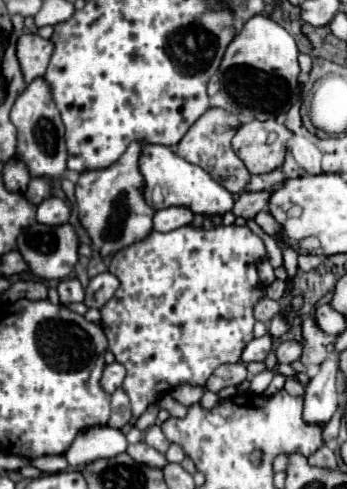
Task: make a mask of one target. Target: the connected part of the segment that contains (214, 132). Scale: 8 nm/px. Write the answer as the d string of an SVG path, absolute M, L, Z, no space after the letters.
M210 107L190 129L188 133L180 139L176 145L176 155L202 167L214 181L218 181L226 191L230 193L242 193L246 191L250 183L250 171L244 167L240 157L232 151L230 141L234 137L234 131L240 127L238 115L220 107Z

